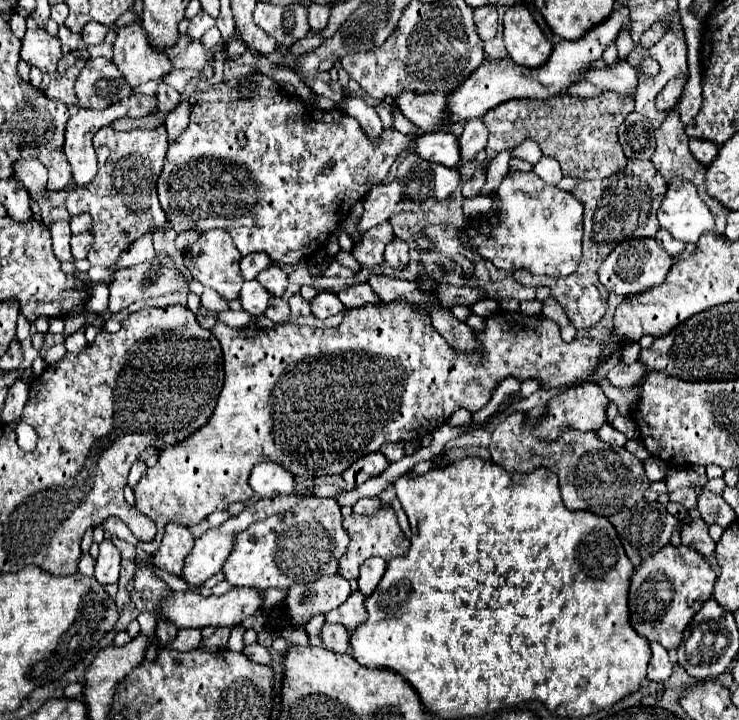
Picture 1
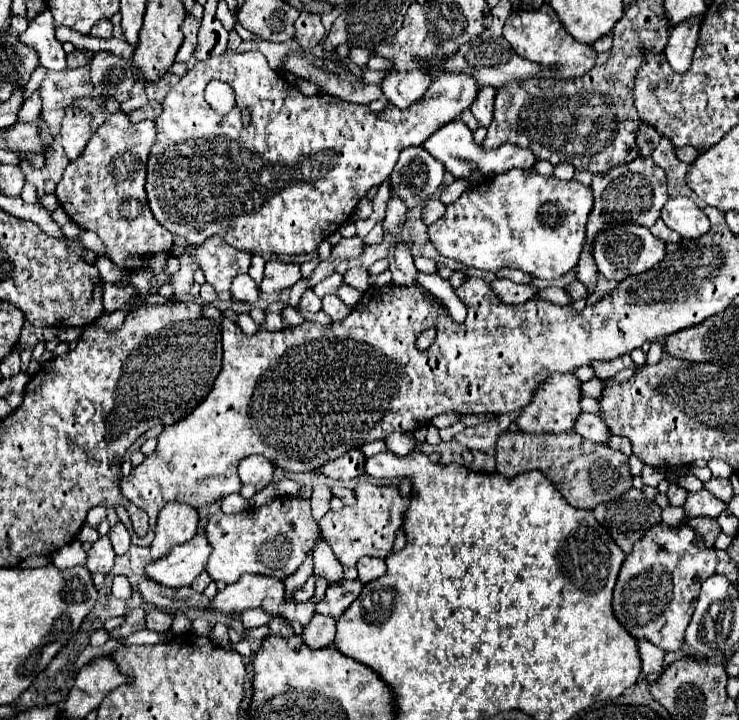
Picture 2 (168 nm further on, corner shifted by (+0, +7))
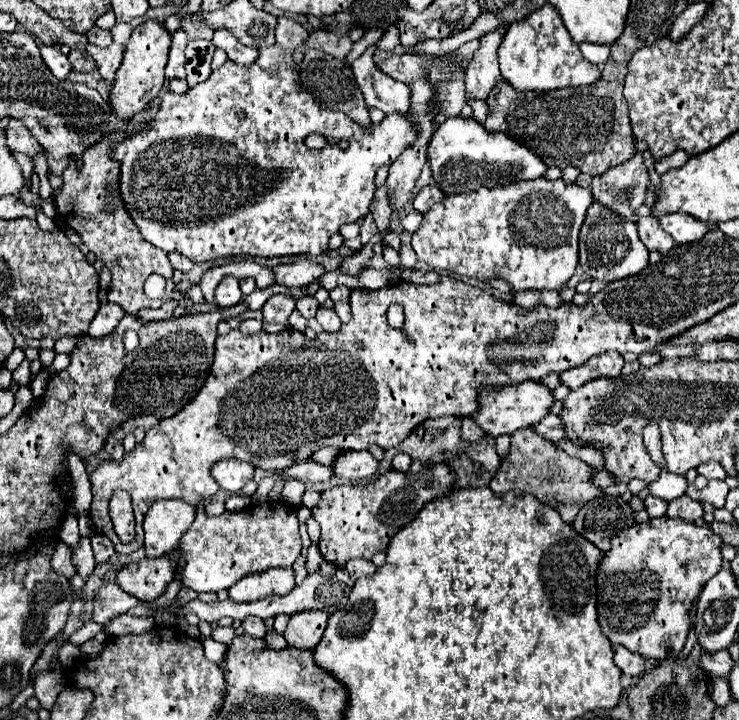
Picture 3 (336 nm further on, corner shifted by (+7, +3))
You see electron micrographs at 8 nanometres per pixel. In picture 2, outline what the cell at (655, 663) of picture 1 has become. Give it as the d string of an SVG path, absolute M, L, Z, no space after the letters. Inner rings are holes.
M638 641L638 651L640 651L640 659L642 659L642 671L646 675L654 675L662 671L664 665L664 653L656 649L656 645L650 645L648 641Z

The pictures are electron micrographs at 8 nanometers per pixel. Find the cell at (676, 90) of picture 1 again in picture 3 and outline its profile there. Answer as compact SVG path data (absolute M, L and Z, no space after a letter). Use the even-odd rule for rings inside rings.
M691 3L677 19L675 23L671 25L671 31L669 31L669 39L679 43L679 39L683 39L705 15L705 9L707 9L707 3Z

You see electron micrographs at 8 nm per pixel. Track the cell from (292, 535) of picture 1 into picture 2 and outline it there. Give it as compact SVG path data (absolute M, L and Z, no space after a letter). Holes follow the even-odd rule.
M280 495L270 505L248 509L236 515L218 511L206 525L206 539L212 547L206 563L206 573L210 575L210 579L224 581L228 585L238 581L244 573L286 579L288 575L296 573L318 537L320 529L310 515L310 501L306 499Z

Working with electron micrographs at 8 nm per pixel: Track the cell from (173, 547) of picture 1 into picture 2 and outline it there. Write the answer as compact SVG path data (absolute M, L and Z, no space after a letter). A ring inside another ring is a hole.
M170 501L164 505L164 509L158 513L156 523L156 537L150 545L152 559L160 559L174 545L182 545L190 541L196 535L198 525L198 511L186 503Z

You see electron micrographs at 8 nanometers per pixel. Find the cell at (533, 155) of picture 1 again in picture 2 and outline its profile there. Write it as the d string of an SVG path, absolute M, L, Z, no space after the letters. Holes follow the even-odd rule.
M454 119L450 121L448 125L440 127L426 143L424 143L424 149L434 157L438 159L444 169L448 173L452 173L456 179L470 179L470 175L474 171L482 173L484 177L496 177L500 173L506 173L510 171L512 167L522 167L522 169L532 169L536 165L536 155L530 151L530 149L522 149L514 143L502 143L500 147L496 149L490 149L490 151L484 151L482 143L476 143L474 137L472 137L472 131L466 127L466 123L462 119Z

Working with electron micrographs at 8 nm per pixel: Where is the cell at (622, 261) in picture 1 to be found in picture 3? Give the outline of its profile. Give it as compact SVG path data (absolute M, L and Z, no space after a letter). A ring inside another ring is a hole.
M593 203L587 211L583 227L581 227L579 263L591 279L609 283L615 279L631 277L631 275L639 273L641 269L645 269L649 263L649 251L643 245L643 241L639 241L637 225L633 221L611 213L609 209L601 207L599 203Z

